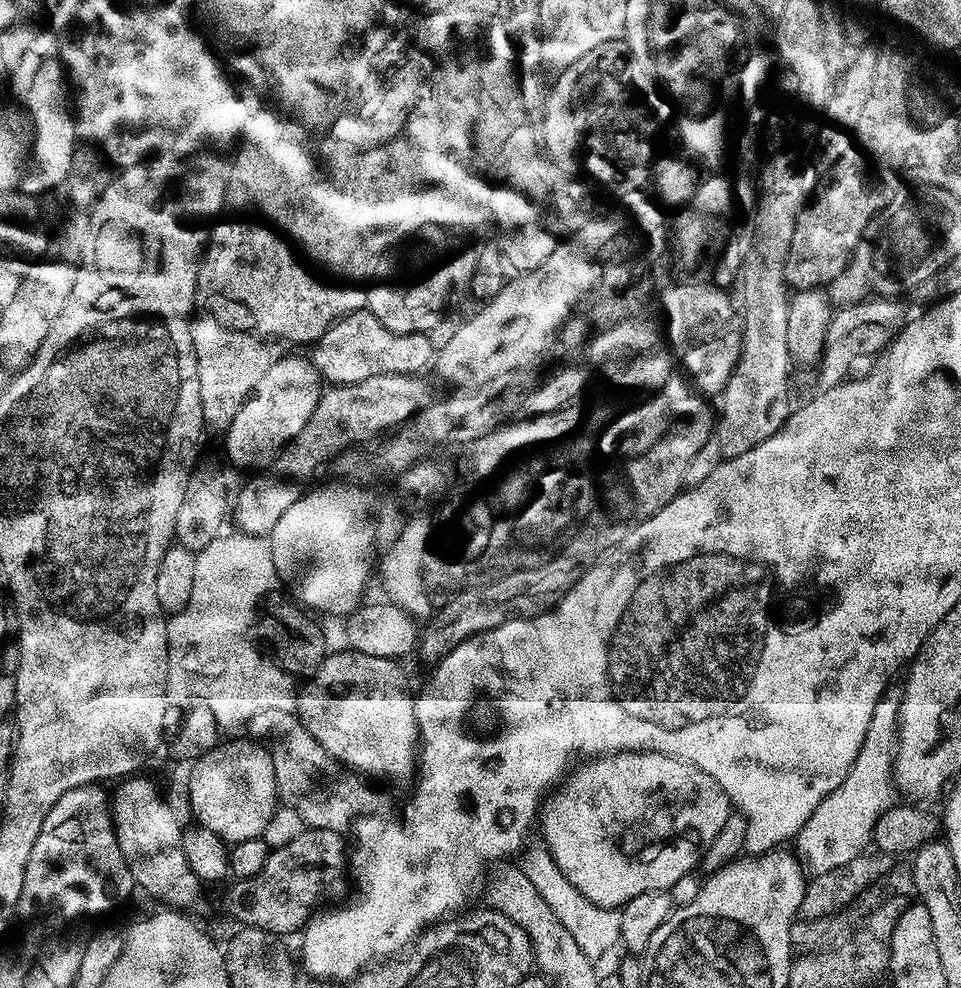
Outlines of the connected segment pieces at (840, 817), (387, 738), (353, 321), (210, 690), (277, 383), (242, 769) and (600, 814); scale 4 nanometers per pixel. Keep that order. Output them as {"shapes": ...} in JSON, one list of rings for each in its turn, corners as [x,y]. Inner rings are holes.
{"shapes":[[[[890,686],[878,698],[874,715],[866,730],[862,750],[851,764],[842,784],[818,804],[794,838],[794,848],[811,875],[826,873],[848,866],[871,843],[871,835],[878,818],[895,805],[896,787],[892,779],[892,766],[896,761],[896,731],[900,713],[901,689]]],[[[353,650],[347,652],[336,652],[325,655],[322,666],[316,672],[316,675],[307,681],[308,684],[304,689],[299,689],[298,695],[294,700],[294,711],[300,720],[306,726],[306,730],[310,730],[310,734],[314,734],[314,738],[322,746],[322,750],[326,750],[333,758],[340,761],[345,768],[351,768],[365,777],[381,776],[384,780],[408,780],[413,779],[414,773],[418,768],[418,745],[420,743],[420,731],[416,725],[416,702],[414,699],[413,689],[408,689],[408,680],[404,677],[404,672],[399,668],[400,665],[395,659],[386,657],[372,657],[370,654],[364,654]]],[[[357,310],[330,325],[311,345],[312,364],[325,376],[329,385],[353,384],[378,374],[423,373],[434,356],[434,344],[423,332],[398,335],[381,328],[370,316]]],[[[221,534],[214,542],[210,542],[210,546],[195,553],[194,587],[190,590],[190,602],[186,602],[182,611],[171,613],[168,620],[166,690],[169,705],[176,707],[177,704],[181,710],[187,709],[190,704],[188,696],[193,696],[193,701],[209,707],[211,713],[221,720],[223,725],[247,726],[250,718],[258,714],[258,710],[287,705],[294,696],[294,680],[275,659],[267,655],[264,657],[248,637],[248,623],[252,620],[252,611],[255,610],[256,603],[260,599],[261,603],[275,589],[272,587],[278,584],[268,541],[263,536],[235,535]]],[[[299,355],[283,356],[258,382],[258,386],[249,394],[248,400],[234,414],[226,429],[228,437],[224,440],[224,448],[228,451],[228,460],[240,468],[260,470],[272,463],[278,453],[306,426],[314,406],[318,402],[322,386],[308,380],[304,373],[304,364]]],[[[242,736],[218,743],[201,754],[192,766],[186,787],[195,823],[214,830],[229,846],[261,839],[271,826],[278,805],[272,753],[259,741]]],[[[617,752],[611,758],[592,758],[581,764],[584,765],[580,769],[577,767],[543,801],[540,812],[540,824],[544,826],[544,838],[542,840],[547,845],[554,862],[561,868],[565,878],[586,899],[600,908],[619,909],[626,902],[630,902],[630,898],[638,898],[638,894],[672,889],[678,878],[691,873],[699,865],[700,857],[710,846],[710,842],[714,842],[714,838],[718,838],[718,830],[722,830],[722,826],[726,826],[726,818],[733,815],[734,812],[732,805],[728,803],[728,795],[724,793],[722,786],[718,786],[718,782],[714,782],[714,778],[710,778],[710,774],[698,770],[698,766],[694,766],[690,762],[679,760],[673,756],[658,754],[657,752]]]]}

